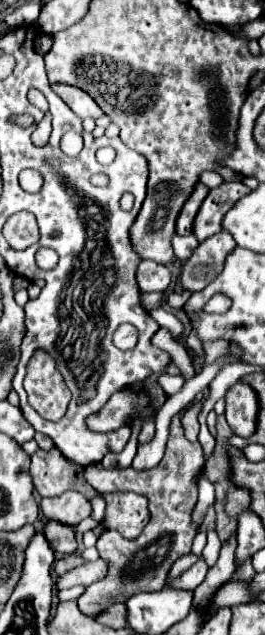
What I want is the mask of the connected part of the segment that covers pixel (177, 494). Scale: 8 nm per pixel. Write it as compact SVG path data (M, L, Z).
M193 404L185 406L179 414L173 416L165 456L155 468L135 470L133 466L129 466L129 468L105 470L101 464L91 464L85 468L85 478L97 492L137 492L137 494L143 494L151 506L151 520L135 540L127 540L115 530L107 530L97 540L99 556L109 562L109 572L103 580L91 584L85 590L85 594L77 600L79 610L91 618L101 614L111 604L125 602L127 598L139 592L161 590L165 586L171 564L179 556L191 552L193 538L199 530L199 524L195 524L191 518L193 508L197 504L197 476L201 472L201 466L205 464L201 444L189 442L181 426L181 418L191 406Z

